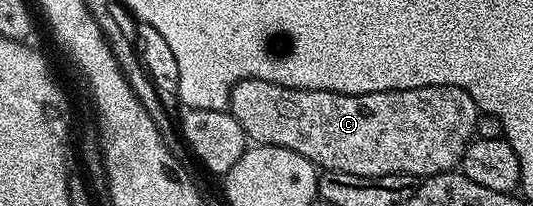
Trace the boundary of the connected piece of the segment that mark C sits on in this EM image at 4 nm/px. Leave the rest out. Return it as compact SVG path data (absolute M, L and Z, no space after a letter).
M246 78L236 82L231 89L229 112L237 120L237 124L241 124L241 128L247 133L248 139L252 143L261 146L289 148L293 152L305 156L320 171L336 170L337 172L349 172L353 176L412 174L416 180L432 178L435 174L446 174L454 171L462 163L463 153L467 151L468 144L475 138L475 125L481 113L479 107L469 96L469 92L456 86L426 86L425 88L390 90L389 92L373 92L372 94L338 94L324 90L294 90L293 88L285 88L281 84L273 84L269 80L257 80L256 78Z

